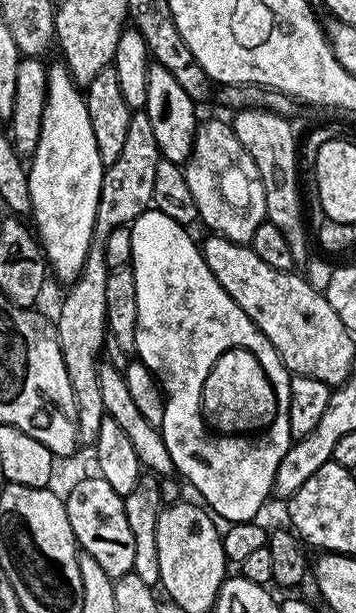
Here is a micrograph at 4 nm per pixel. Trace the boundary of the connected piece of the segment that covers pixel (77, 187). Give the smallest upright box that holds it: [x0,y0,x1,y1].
[27,65,104,283]

